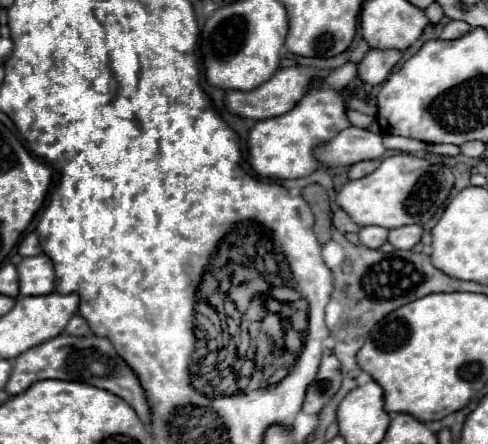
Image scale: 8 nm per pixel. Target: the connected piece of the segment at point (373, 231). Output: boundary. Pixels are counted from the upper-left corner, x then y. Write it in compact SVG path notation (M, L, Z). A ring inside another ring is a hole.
M361 227L359 231L361 245L369 249L379 249L387 241L387 229L383 227Z

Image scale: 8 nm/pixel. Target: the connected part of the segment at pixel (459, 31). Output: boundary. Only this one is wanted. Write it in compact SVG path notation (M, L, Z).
M449 21L449 23L443 27L441 39L459 39L459 37L467 35L469 31L471 31L471 27L469 27L465 21Z

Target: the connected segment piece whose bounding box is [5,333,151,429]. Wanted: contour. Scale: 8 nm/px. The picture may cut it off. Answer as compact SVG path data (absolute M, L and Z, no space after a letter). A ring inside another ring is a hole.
M61 333L37 347L31 347L29 351L21 353L15 361L13 361L13 373L7 381L5 391L9 395L19 395L25 389L29 389L33 383L41 381L41 379L65 379L65 381L79 381L79 383L87 383L87 385L95 385L99 389L111 391L115 395L119 395L121 399L125 399L139 415L139 419L147 425L151 425L151 407L149 401L145 397L145 391L139 383L139 377L135 375L135 371L117 355L117 351L113 349L111 341L107 337L97 337L93 333L83 335L83 337L73 337L67 333Z

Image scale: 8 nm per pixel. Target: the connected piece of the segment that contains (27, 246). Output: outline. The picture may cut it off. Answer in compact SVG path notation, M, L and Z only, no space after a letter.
M27 233L23 237L23 241L19 243L19 255L21 257L31 257L31 255L39 255L41 253L41 245L39 245L39 239L37 239L37 233Z

